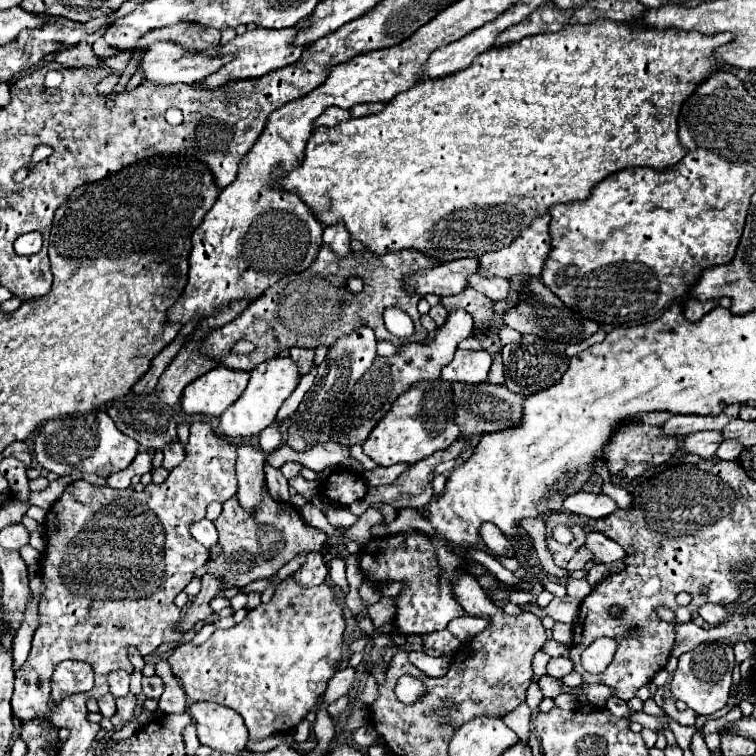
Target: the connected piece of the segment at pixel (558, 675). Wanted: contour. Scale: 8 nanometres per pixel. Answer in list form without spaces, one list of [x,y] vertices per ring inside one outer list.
[[[556,657],[548,661],[548,675],[554,679],[562,679],[564,675],[568,675],[572,671],[572,661],[568,657]]]

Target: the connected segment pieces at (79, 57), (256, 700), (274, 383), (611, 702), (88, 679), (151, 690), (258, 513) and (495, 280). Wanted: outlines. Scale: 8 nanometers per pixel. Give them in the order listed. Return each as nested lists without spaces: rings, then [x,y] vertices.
[[[101,28],[88,35],[80,45],[70,49],[60,49],[54,57],[56,61],[66,69],[78,69],[78,67],[102,67],[102,59],[92,51],[92,44],[103,36],[106,28]]]
[[[288,577],[276,587],[274,597],[266,605],[250,609],[242,623],[226,631],[216,629],[200,647],[190,643],[176,647],[168,663],[172,665],[172,673],[182,679],[182,687],[186,687],[186,695],[192,701],[222,703],[238,711],[248,727],[250,739],[264,739],[272,733],[292,731],[316,707],[328,681],[342,663],[344,627],[344,609],[330,585],[300,587],[294,577]]]
[[[272,357],[260,363],[254,371],[250,371],[250,383],[242,397],[232,403],[220,417],[218,431],[226,437],[240,437],[248,439],[254,435],[260,435],[262,429],[266,429],[270,423],[274,423],[278,409],[282,403],[290,397],[290,393],[298,387],[300,383],[300,369],[290,357]]]
[[[610,697],[610,699],[606,701],[606,707],[612,709],[614,715],[618,715],[618,717],[628,717],[628,715],[632,713],[632,711],[628,709],[626,701],[622,701],[622,699],[618,699],[618,697]]]
[[[64,661],[56,667],[52,675],[52,701],[60,703],[60,699],[90,691],[94,685],[92,667],[84,661]]]
[[[152,675],[152,677],[144,677],[142,679],[142,691],[146,697],[154,697],[154,699],[160,699],[162,691],[164,691],[164,683],[158,675]]]
[[[264,487],[264,499],[256,507],[254,513],[248,513],[240,507],[238,499],[232,497],[224,501],[222,515],[214,522],[218,531],[218,545],[222,547],[222,553],[216,557],[210,557],[206,567],[210,575],[222,577],[222,589],[238,587],[258,581],[258,579],[270,579],[282,565],[298,557],[300,553],[314,553],[322,551],[326,543],[326,533],[304,523],[298,509],[290,503],[278,503],[268,495],[268,489]]]
[[[480,271],[468,275],[468,285],[476,291],[480,291],[482,295],[490,297],[492,301],[504,299],[510,295],[510,281],[508,279],[500,279],[500,277],[484,277]]]

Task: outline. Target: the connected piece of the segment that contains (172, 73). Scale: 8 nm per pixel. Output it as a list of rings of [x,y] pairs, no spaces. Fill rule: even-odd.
[[[154,43],[146,49],[142,59],[138,61],[136,71],[142,73],[142,79],[152,81],[156,85],[172,85],[172,83],[198,83],[200,79],[206,79],[212,75],[212,71],[218,71],[224,63],[228,63],[230,57],[210,57],[208,53],[190,53],[180,45],[174,43]]]

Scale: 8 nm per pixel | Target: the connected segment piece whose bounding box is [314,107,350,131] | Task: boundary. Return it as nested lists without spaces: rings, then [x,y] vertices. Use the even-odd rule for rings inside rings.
[[[336,107],[336,109],[326,109],[316,121],[314,121],[314,131],[316,131],[316,127],[334,127],[334,125],[338,125],[340,121],[346,121],[350,117],[350,113],[348,111],[344,111],[344,109],[340,109],[340,107]]]

